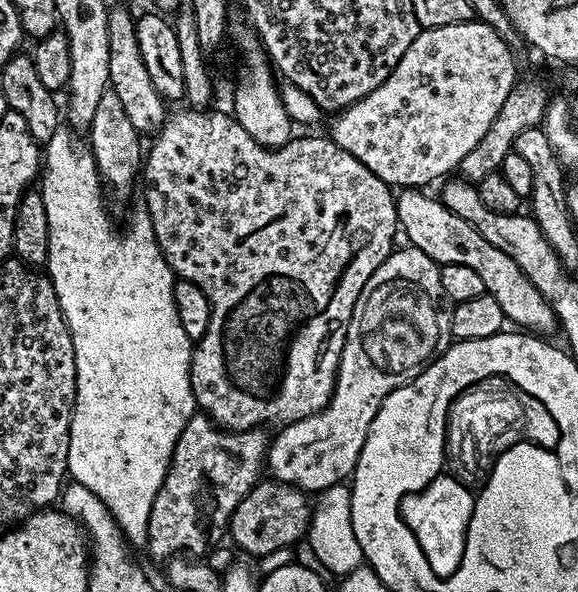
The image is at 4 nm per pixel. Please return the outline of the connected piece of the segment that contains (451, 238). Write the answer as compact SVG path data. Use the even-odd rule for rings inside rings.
M404 188L397 193L398 223L401 231L406 231L406 236L410 239L407 241L424 254L428 254L428 258L432 258L440 266L459 264L476 270L476 274L484 278L486 295L500 302L500 310L504 310L511 325L521 326L534 334L546 334L542 332L550 332L553 328L555 331L556 317L552 306L543 298L540 290L532 286L524 270L520 270L520 266L516 266L516 262L512 262L512 258L508 258L504 250L496 250L492 242L480 238L478 231L468 222L464 222L464 218L445 208L441 199L434 197L433 200L432 197L425 196L426 194L416 188Z

